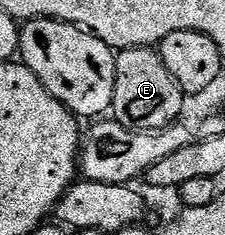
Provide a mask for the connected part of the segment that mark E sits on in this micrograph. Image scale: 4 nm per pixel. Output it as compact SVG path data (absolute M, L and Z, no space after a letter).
M157 48L124 49L115 56L113 120L141 133L163 129L175 124L182 116L184 94L180 83L172 79L172 71L164 67L164 59Z

